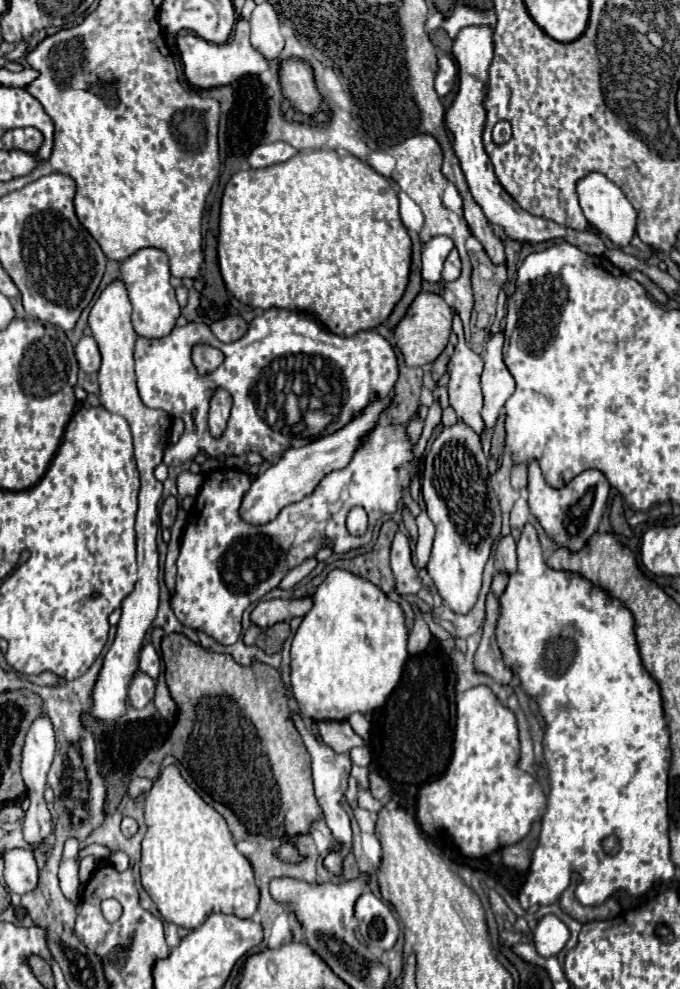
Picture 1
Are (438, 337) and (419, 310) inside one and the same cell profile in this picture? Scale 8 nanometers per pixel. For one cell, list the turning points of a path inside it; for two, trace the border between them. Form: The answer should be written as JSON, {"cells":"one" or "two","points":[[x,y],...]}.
{"cells":"one","points":[[432,323]]}

